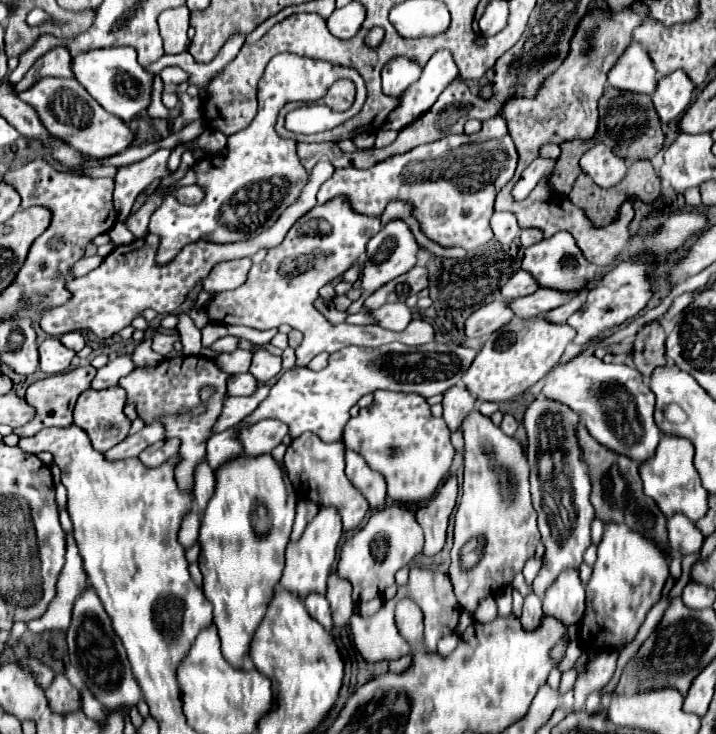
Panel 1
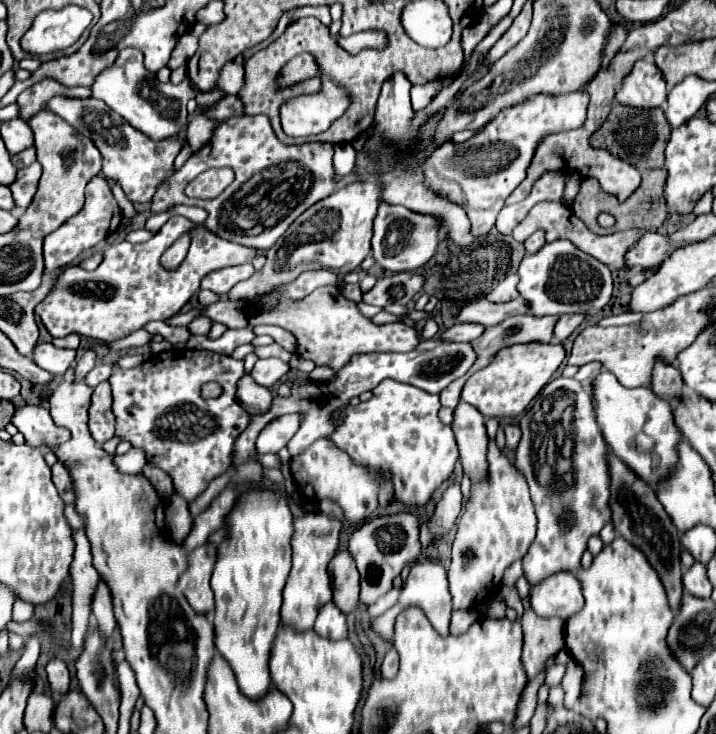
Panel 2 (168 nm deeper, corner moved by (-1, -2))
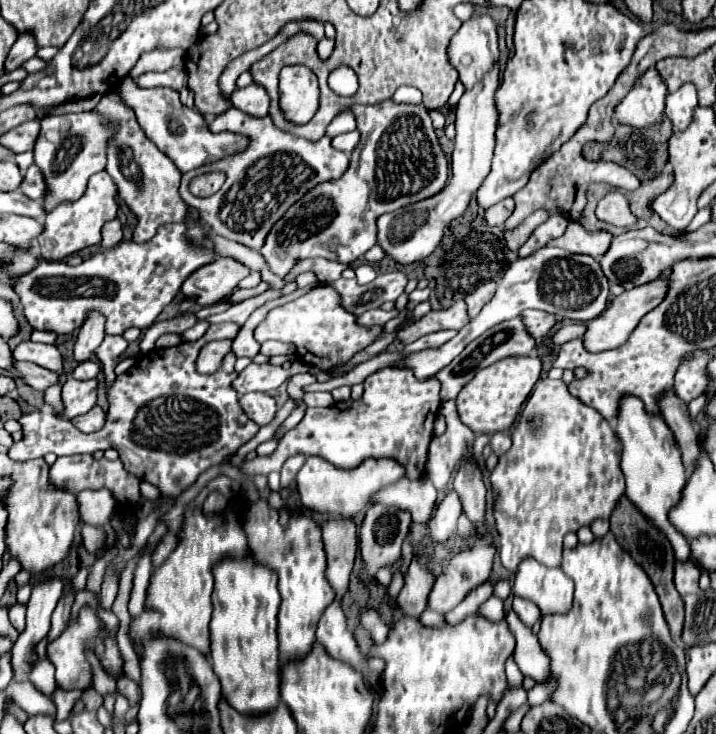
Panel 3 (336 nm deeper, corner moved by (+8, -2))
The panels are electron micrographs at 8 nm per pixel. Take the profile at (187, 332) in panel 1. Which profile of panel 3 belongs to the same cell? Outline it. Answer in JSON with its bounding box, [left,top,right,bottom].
[155,334,181,350]

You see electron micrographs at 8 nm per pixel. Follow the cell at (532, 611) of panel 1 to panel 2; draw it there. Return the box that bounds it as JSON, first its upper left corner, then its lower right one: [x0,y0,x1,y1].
[521,610,563,682]

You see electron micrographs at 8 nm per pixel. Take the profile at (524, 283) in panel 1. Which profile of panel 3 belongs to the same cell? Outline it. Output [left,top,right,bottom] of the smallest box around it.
[466,282,496,318]

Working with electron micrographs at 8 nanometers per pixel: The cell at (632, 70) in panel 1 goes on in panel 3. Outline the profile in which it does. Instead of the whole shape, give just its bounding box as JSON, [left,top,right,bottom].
[614,68,668,128]

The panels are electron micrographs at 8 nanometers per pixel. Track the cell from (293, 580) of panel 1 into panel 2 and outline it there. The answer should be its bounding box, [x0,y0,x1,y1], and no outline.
[281,514,341,632]

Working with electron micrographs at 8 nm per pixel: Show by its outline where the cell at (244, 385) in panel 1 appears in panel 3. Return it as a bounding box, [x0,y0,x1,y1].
[238,392,276,426]

